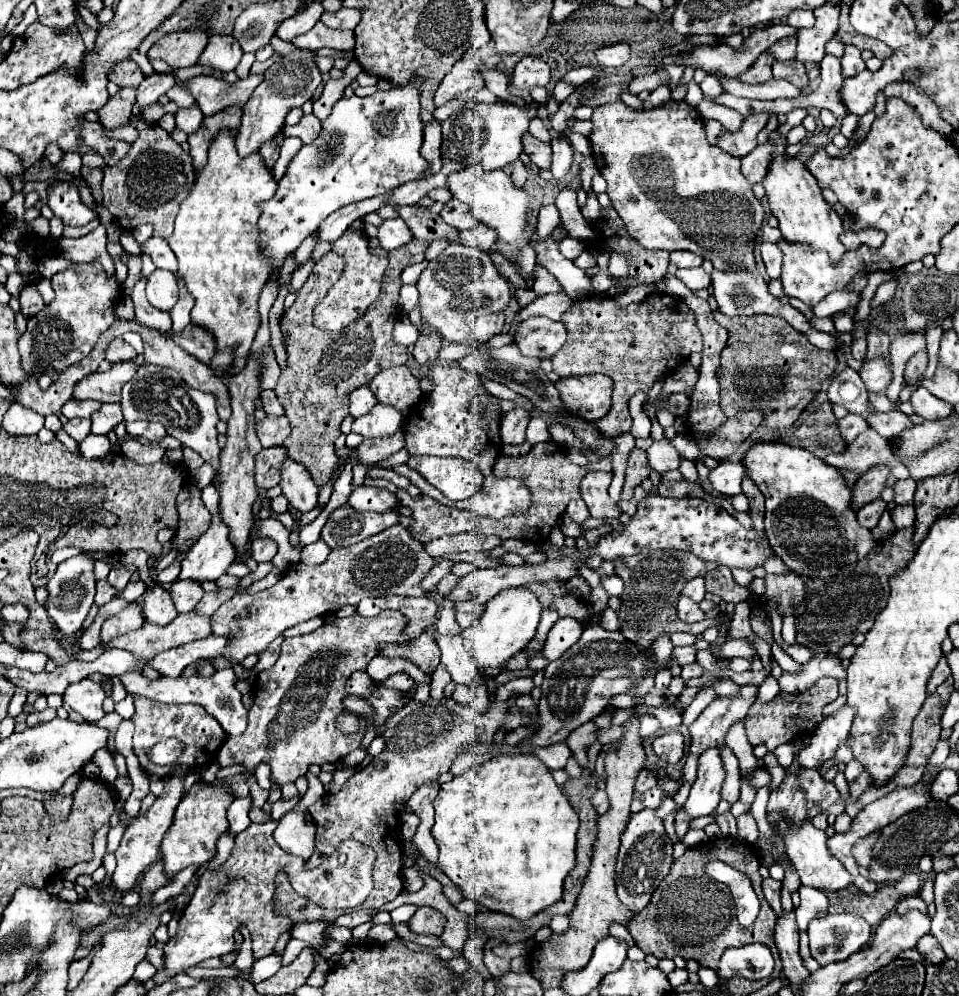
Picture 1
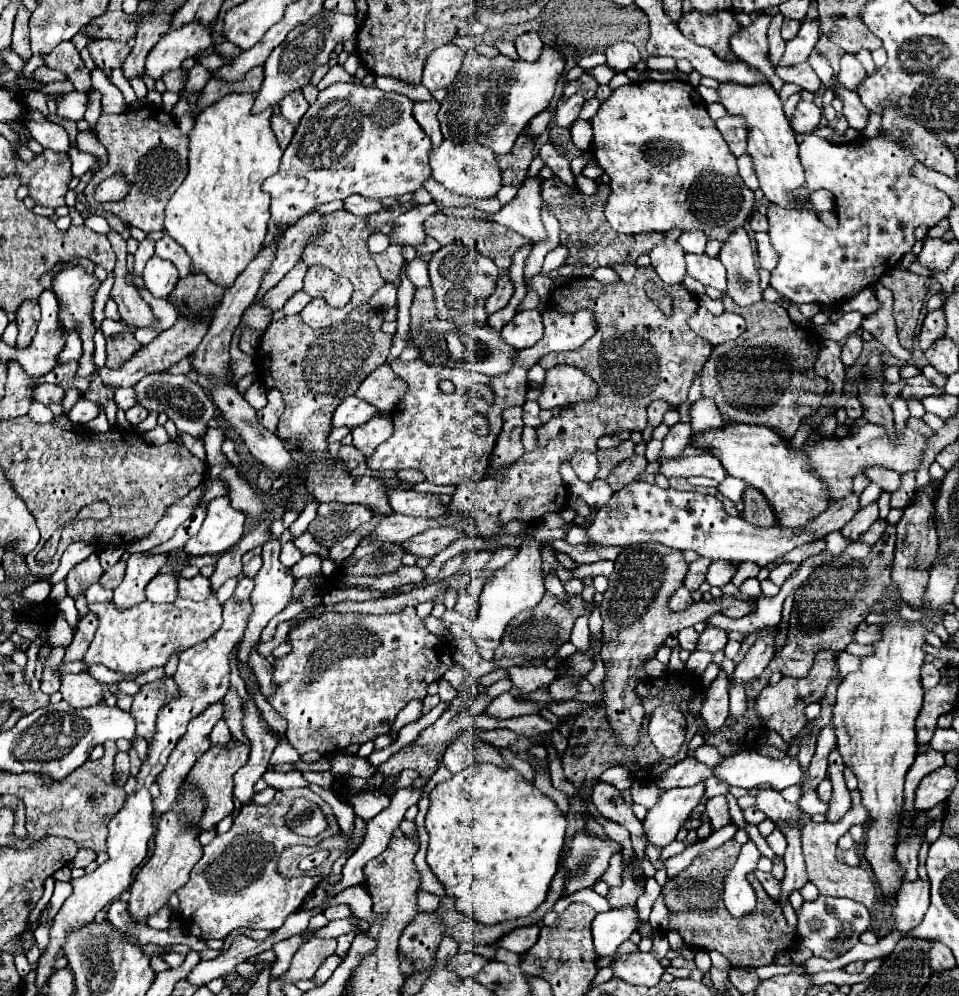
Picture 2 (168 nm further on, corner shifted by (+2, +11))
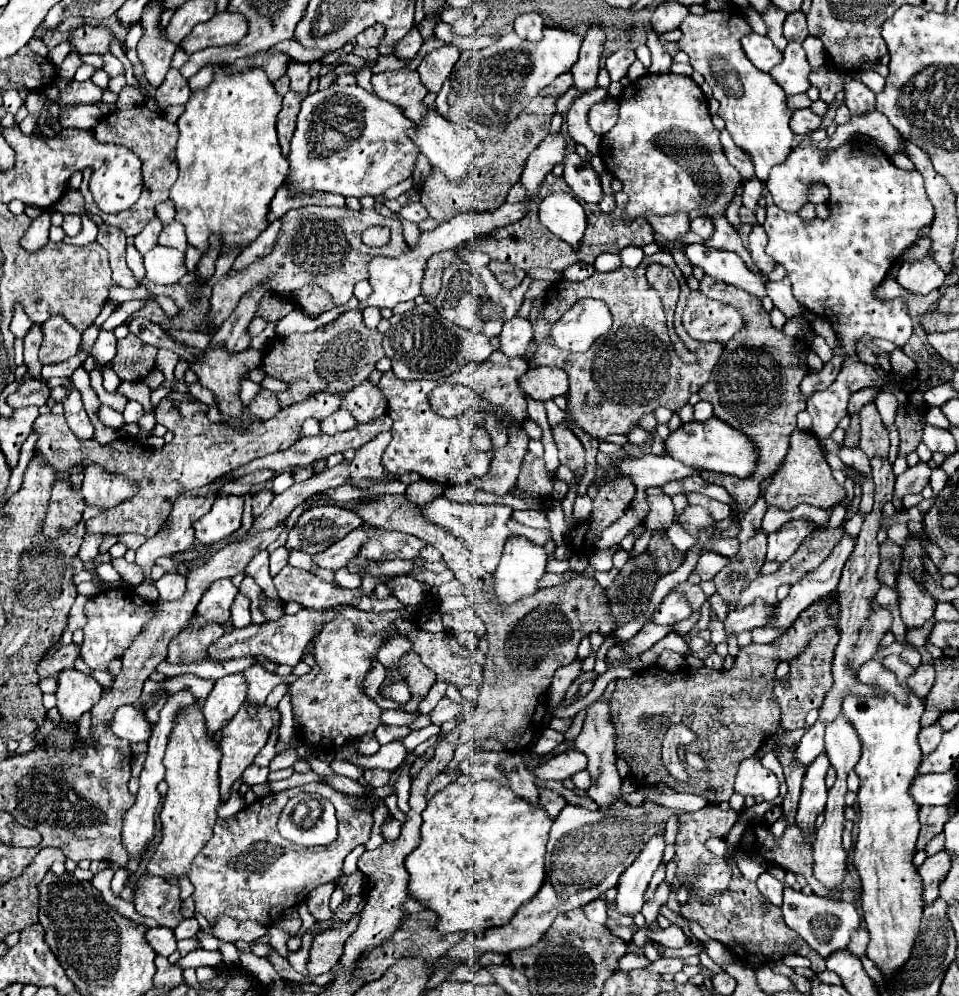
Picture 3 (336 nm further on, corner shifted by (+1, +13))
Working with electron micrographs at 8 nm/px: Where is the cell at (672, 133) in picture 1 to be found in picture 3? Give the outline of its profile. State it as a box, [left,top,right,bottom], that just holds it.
[599,72,741,218]

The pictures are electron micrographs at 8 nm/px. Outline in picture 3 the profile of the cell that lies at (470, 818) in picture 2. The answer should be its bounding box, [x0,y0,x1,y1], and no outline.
[405,774,551,938]

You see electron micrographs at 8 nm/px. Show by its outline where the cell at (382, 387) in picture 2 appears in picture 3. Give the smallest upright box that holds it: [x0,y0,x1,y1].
[341,380,387,424]

